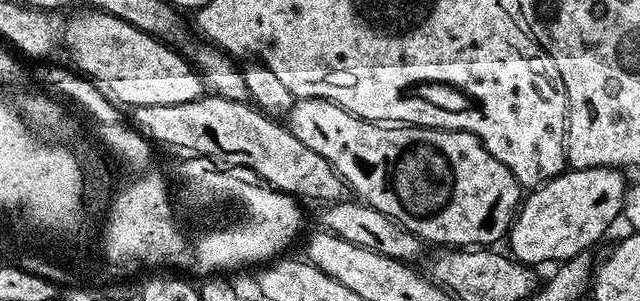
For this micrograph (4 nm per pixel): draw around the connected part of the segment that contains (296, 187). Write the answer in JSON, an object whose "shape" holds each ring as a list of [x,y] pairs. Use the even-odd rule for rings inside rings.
{"shape":[[[205,95],[190,103],[138,105],[131,110],[132,121],[157,146],[173,145],[189,154],[221,166],[241,165],[252,169],[263,184],[291,193],[297,199],[309,197],[319,203],[339,201],[345,196],[344,180],[318,151],[310,151],[279,120],[261,113],[248,101],[231,101]]]}

